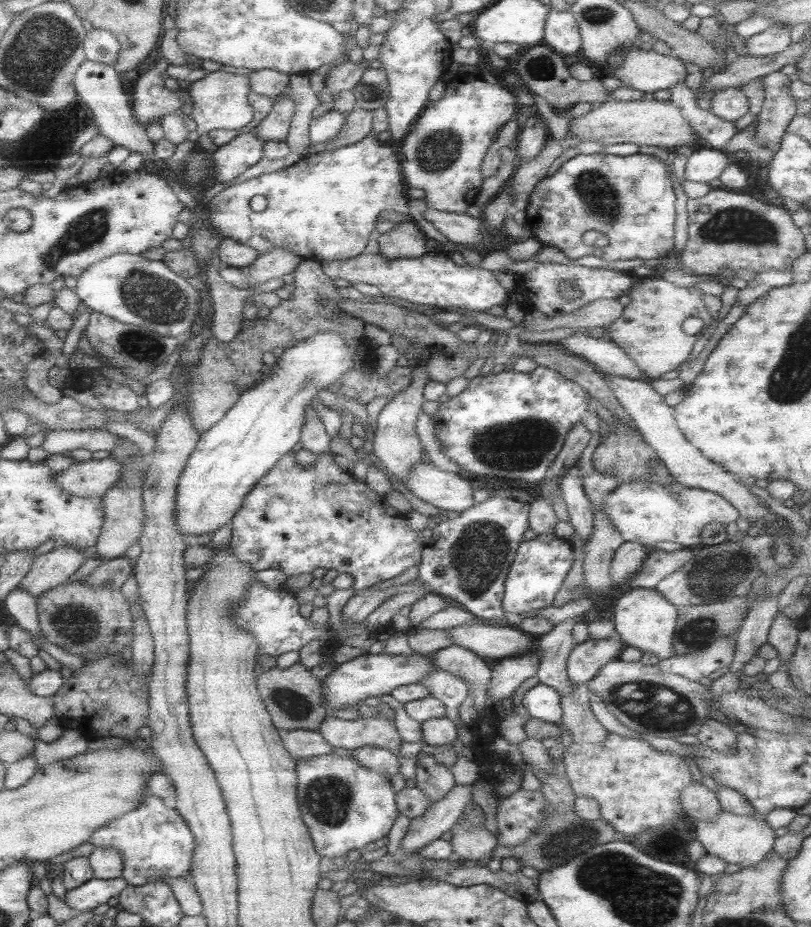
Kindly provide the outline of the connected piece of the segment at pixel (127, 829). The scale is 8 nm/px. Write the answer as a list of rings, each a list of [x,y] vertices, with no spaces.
[[[144,795],[136,808],[96,829],[87,841],[94,848],[113,848],[120,853],[124,864],[121,877],[125,878],[130,886],[142,886],[152,882],[162,883],[165,878],[184,878],[191,881],[192,857],[195,849],[194,835],[178,811],[175,808],[168,808],[166,803],[157,796]]]

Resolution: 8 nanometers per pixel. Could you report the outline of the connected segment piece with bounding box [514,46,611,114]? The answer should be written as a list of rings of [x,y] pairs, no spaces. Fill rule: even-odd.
[[[536,46],[528,50],[518,62],[516,62],[516,72],[520,75],[521,82],[528,90],[532,91],[536,97],[543,98],[548,104],[560,108],[561,113],[569,113],[571,107],[578,102],[586,102],[590,105],[602,104],[606,101],[611,90],[606,90],[601,79],[590,79],[588,82],[576,80],[570,73],[569,67],[564,64],[562,55],[546,48],[546,46]]]

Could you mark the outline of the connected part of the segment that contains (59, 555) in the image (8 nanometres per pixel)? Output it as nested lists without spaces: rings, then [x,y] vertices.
[[[71,546],[54,547],[32,561],[28,574],[21,581],[22,589],[34,598],[40,597],[45,591],[66,583],[89,553]]]

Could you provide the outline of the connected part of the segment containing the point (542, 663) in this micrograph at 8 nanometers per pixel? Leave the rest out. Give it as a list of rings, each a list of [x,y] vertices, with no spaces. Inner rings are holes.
[[[572,617],[556,625],[550,633],[535,639],[539,655],[539,668],[535,676],[540,684],[555,688],[561,696],[567,696],[574,688],[567,675],[567,660],[576,646],[572,628],[577,623],[580,623],[580,617]]]

